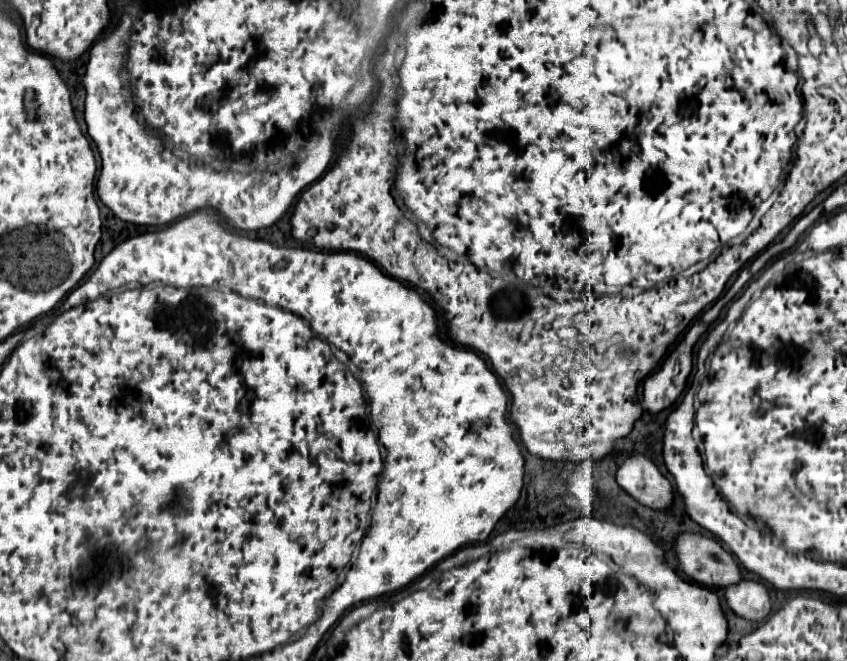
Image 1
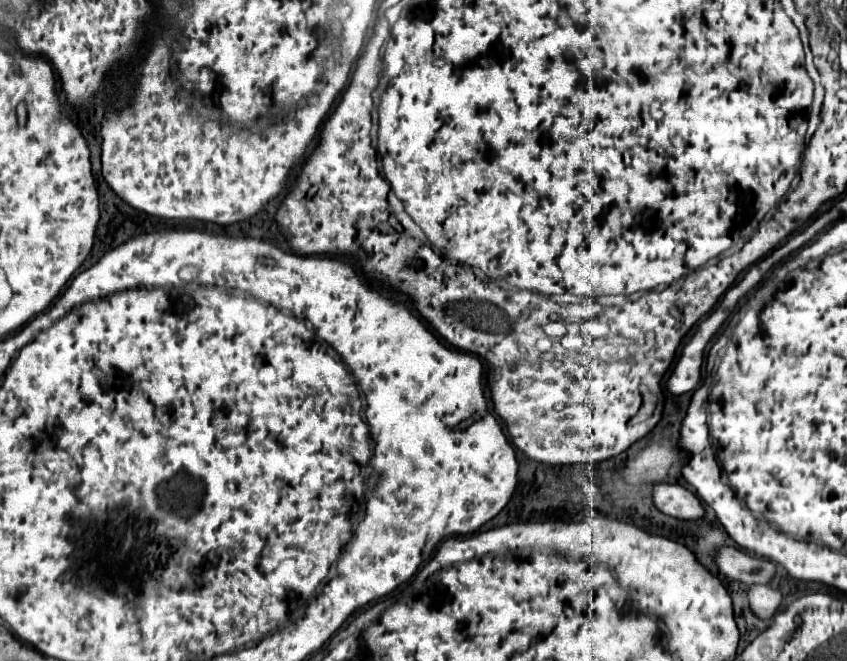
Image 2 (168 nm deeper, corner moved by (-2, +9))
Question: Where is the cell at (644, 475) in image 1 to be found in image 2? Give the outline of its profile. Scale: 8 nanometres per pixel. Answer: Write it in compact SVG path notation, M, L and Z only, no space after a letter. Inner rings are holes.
M654 483L652 499L662 513L678 519L698 519L704 515L700 499L678 483Z

